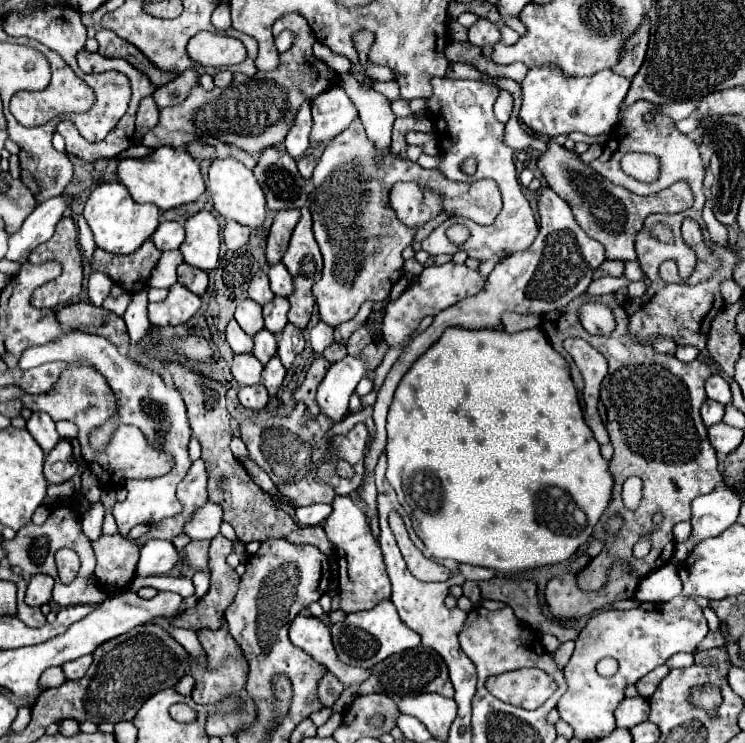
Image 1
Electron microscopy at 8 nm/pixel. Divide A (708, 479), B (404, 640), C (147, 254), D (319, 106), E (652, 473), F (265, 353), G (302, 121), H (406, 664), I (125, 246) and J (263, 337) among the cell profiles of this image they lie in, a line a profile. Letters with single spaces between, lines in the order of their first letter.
A E
B
C
D
F J
G
H
I

